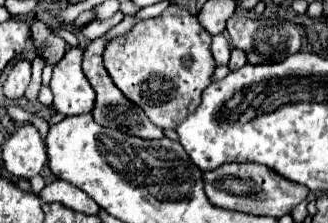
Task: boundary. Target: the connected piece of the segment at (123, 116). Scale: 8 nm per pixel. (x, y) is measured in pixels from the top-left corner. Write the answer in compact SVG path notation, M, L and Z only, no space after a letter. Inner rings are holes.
M103 35L103 37L95 39L95 41L91 41L89 47L85 47L85 55L83 55L83 73L85 73L85 77L87 77L89 83L91 83L91 87L93 87L95 93L97 93L95 107L93 107L93 111L91 111L93 119L95 119L97 123L101 123L101 125L107 125L107 127L123 127L123 133L137 135L137 137L141 137L141 139L161 139L161 137L163 137L163 129L157 127L157 125L153 125L153 123L147 119L147 115L143 113L143 109L139 109L135 103L131 103L131 101L115 87L115 83L111 81L107 69L103 67L103 59L101 59L105 45L107 45L107 39L105 39L105 35Z

